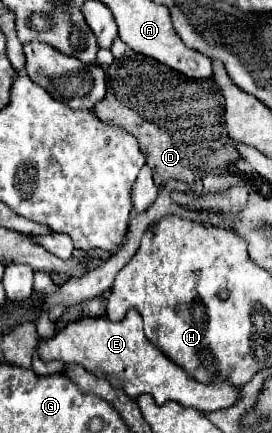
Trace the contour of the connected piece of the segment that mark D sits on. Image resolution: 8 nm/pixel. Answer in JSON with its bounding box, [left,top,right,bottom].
[94,53,240,187]

